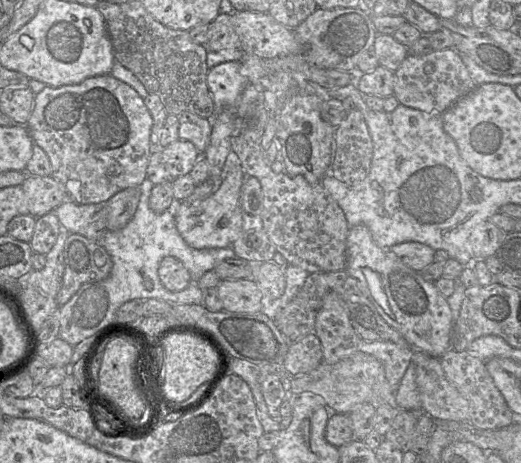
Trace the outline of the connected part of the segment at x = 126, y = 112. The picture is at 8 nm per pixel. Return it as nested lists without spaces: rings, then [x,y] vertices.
[[[107,74],[89,77],[79,84],[47,85],[35,95],[33,110],[25,126],[34,144],[47,154],[51,176],[63,185],[67,200],[77,204],[105,204],[116,193],[140,187],[147,179],[152,125],[152,116],[142,97],[128,84]]]

